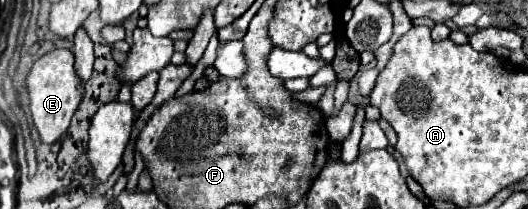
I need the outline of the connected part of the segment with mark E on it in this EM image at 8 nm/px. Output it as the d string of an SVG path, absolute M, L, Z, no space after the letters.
M55 49L35 61L27 77L27 87L31 95L31 117L45 143L55 143L61 135L67 133L71 117L83 99L83 83L79 83L79 75L73 63L75 57L69 49Z

